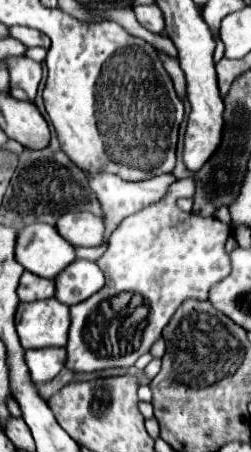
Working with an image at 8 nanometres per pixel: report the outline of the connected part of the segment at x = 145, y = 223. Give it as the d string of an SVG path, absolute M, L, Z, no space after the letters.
M192 177L177 180L168 188L165 198L127 216L109 236L109 248L97 260L107 278L105 288L101 288L101 292L93 294L89 300L71 306L69 342L65 346L69 354L67 368L75 372L95 372L115 366L133 366L139 356L149 352L151 344L161 336L163 326L171 320L173 312L183 300L205 300L209 288L229 274L229 256L225 252L229 226L225 226L217 218L201 218L181 212L175 206L175 200L191 198L194 193L195 182Z

